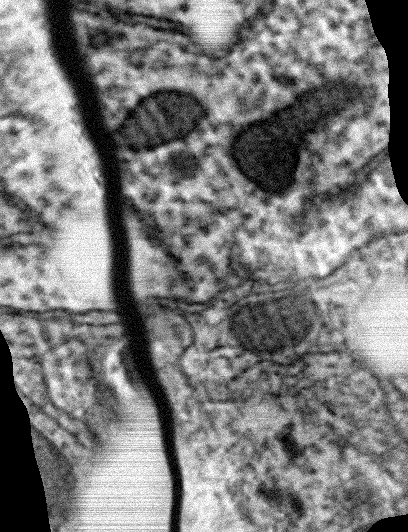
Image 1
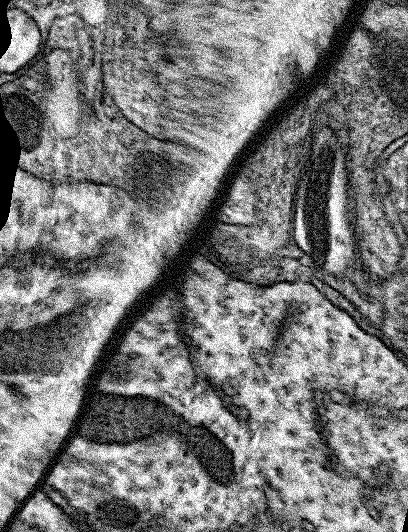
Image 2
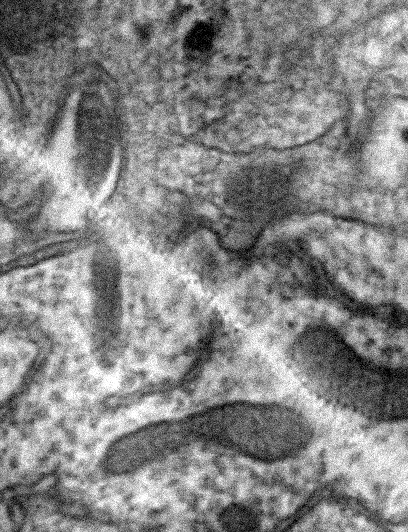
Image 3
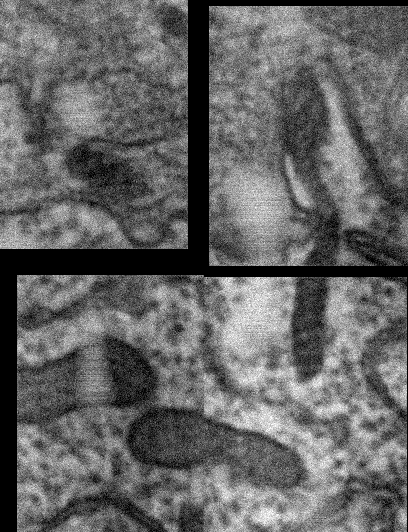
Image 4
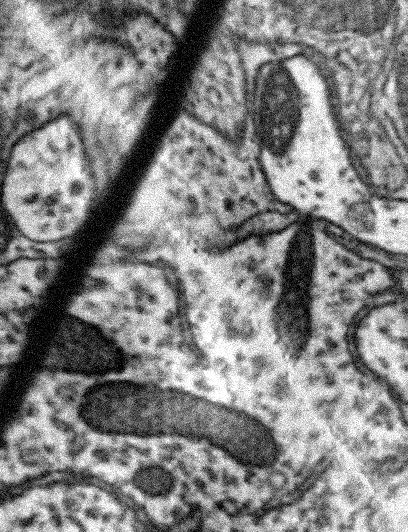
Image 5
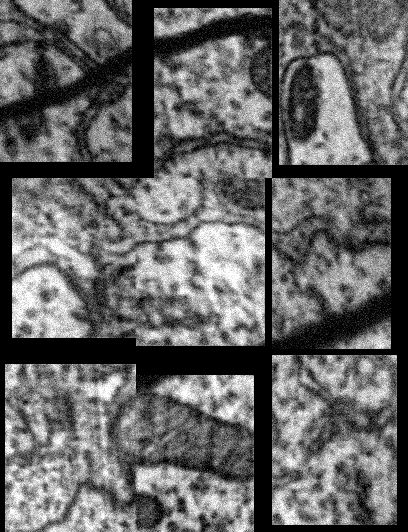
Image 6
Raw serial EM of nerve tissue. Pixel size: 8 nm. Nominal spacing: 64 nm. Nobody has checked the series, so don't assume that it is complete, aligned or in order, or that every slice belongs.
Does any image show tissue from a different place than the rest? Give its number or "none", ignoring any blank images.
none

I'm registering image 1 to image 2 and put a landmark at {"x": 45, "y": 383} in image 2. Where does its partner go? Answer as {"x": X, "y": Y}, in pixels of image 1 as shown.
{"x": 270, "y": 100}

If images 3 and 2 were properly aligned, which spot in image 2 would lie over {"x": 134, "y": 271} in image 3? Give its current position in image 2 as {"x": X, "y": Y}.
{"x": 272, "y": 298}

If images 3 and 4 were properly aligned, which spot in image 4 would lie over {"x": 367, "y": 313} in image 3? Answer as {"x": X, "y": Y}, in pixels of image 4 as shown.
{"x": 60, "y": 315}

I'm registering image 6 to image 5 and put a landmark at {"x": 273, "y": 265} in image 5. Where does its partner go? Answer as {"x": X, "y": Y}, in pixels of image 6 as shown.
{"x": 16, "y": 87}

